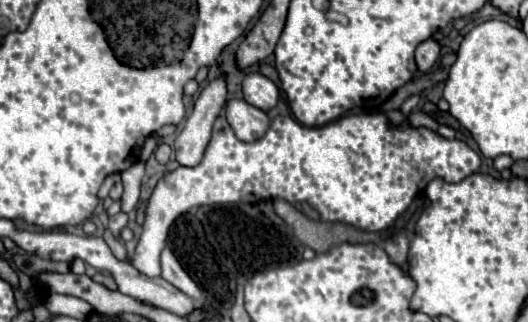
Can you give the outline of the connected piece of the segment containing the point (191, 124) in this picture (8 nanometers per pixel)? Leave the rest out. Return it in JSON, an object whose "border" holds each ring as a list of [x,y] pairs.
{"border":[[[224,78],[212,80],[198,96],[192,116],[188,116],[182,132],[176,138],[174,150],[176,150],[176,162],[180,166],[198,166],[204,150],[210,142],[212,124],[220,110],[226,104],[226,82]]]}

